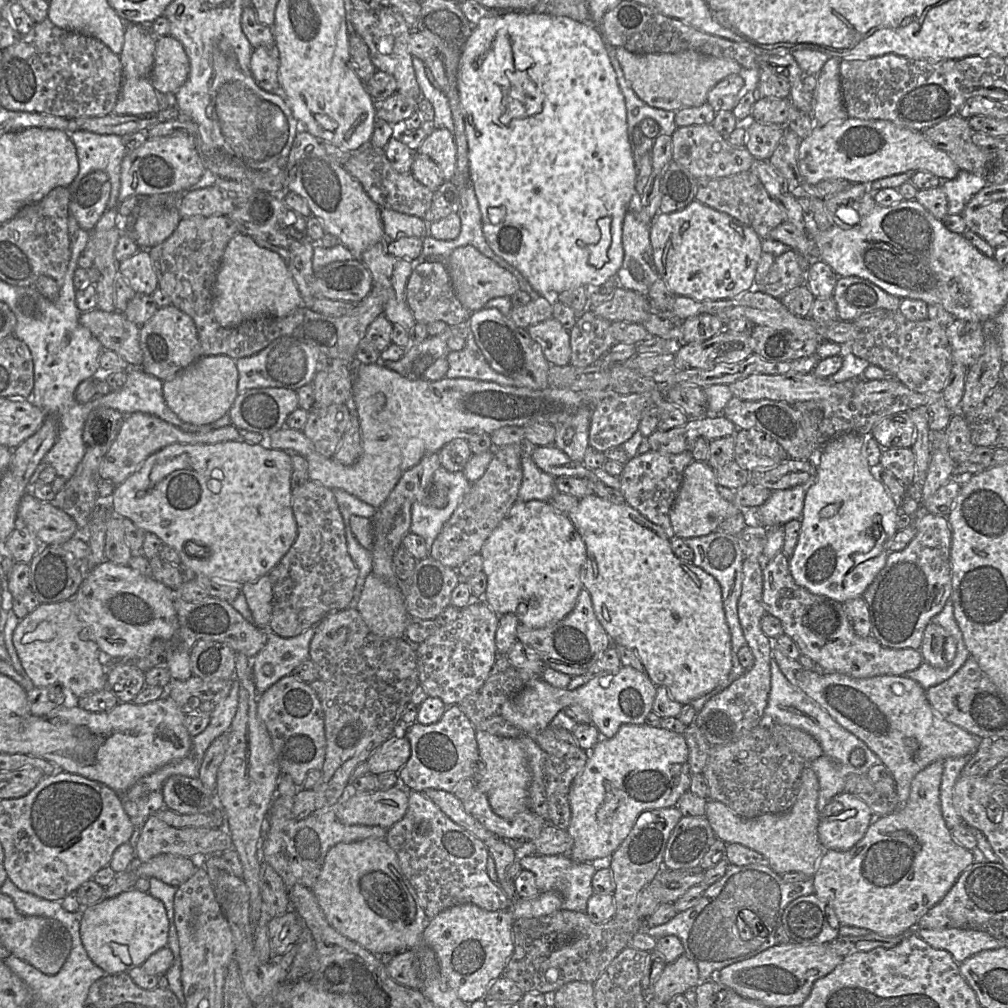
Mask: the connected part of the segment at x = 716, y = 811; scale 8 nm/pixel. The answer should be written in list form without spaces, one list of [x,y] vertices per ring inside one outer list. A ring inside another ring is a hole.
[[[808,765],[801,775],[801,787],[796,803],[782,813],[765,813],[753,818],[741,817],[726,804],[717,800],[708,800],[706,817],[716,838],[726,844],[738,843],[751,848],[767,859],[767,865],[776,873],[799,872],[812,878],[825,849],[820,842],[818,826],[821,820],[818,811],[819,780]]]

